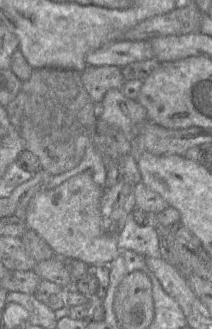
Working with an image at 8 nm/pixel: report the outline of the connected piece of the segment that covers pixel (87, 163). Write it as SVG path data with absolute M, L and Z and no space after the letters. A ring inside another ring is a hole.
M93 144L88 146L83 159L75 168L52 176L46 189L54 189L66 180L83 172L89 173L93 177L94 182L105 189L107 180L106 165L101 153L95 148Z

